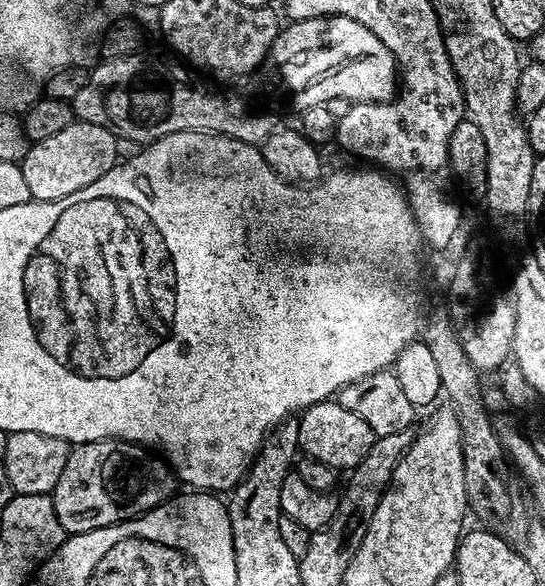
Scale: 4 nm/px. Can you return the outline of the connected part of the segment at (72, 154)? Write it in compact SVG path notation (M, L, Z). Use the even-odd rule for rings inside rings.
M75 122L53 138L31 144L28 154L20 163L33 199L59 200L68 198L68 194L76 194L76 190L84 190L84 186L92 186L96 178L108 174L108 170L112 170L119 160L115 135L109 127Z

